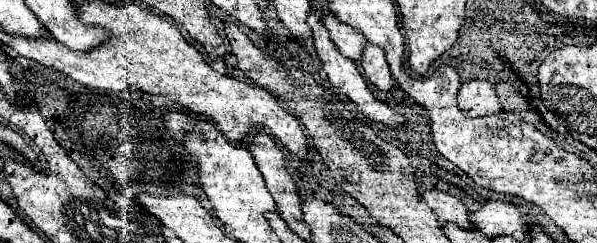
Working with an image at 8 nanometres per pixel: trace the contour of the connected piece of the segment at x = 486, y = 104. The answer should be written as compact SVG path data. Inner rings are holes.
M486 79L464 83L458 91L458 107L470 115L496 115L502 111L496 87Z

